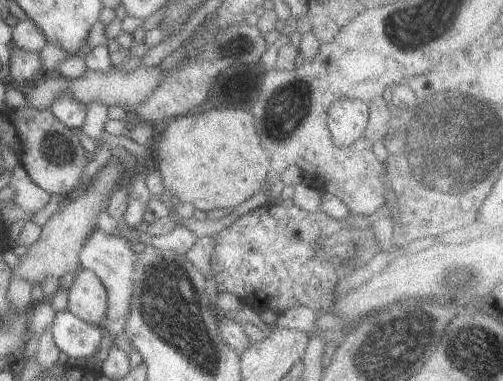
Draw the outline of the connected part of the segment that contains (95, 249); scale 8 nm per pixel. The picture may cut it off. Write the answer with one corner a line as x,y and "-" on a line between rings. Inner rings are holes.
98,227
88,234
88,237
81,243
78,252
78,263
82,269
92,271
98,278
98,281
104,286
107,306
100,319
99,326
104,331
104,335
110,337
114,341
116,335
120,335
125,326
125,319
128,313
130,296
132,293
132,270
133,261
136,255
130,249
131,243
124,238
108,234

